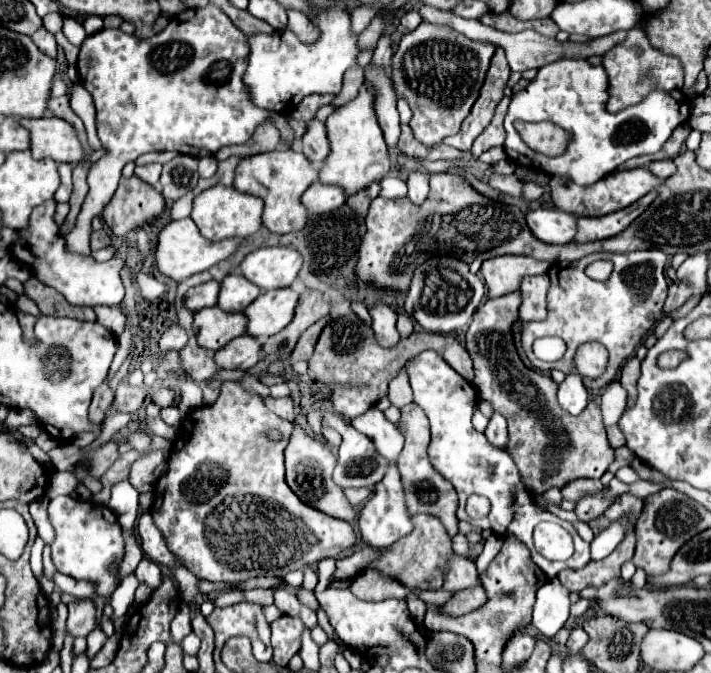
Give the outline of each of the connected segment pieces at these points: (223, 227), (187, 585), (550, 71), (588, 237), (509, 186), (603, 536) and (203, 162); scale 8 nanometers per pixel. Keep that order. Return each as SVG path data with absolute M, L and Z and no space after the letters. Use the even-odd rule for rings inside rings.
M211 186L195 196L191 218L197 224L199 232L209 240L225 240L233 236L251 236L261 228L261 214L263 214L263 200L251 194L243 194L233 186Z
M171 566L169 568L173 578L177 580L179 584L179 590L181 590L181 596L185 600L193 600L193 596L197 594L197 578L185 568L185 566Z
M565 58L539 68L537 76L529 82L529 86L513 94L505 116L507 140L503 148L511 158L511 162L519 166L533 164L533 168L539 168L549 176L569 176L573 182L581 186L589 186L605 178L607 174L615 172L627 160L661 150L661 146L671 136L671 132L679 124L687 122L691 114L689 102L685 100L683 94L677 92L651 92L643 100L643 104L611 114L605 108L609 98L607 86L609 84L607 84L605 68L593 66L583 58L573 58L573 60ZM515 120L527 120L527 122L549 120L569 130L573 134L573 140L563 156L549 158L545 154L527 148L527 144L523 142L523 138L513 126Z
M651 190L647 196L643 196L635 204L623 210L617 210L609 216L579 218L579 232L575 236L575 242L595 242L595 240L605 240L605 238L621 234L621 230L625 230L637 216L641 216L655 198L657 198L657 190Z
M493 176L491 186L497 188L501 194L511 198L523 198L523 182L517 180L517 176Z
M623 520L621 524L615 522L615 524L611 524L607 530L603 530L599 536L595 536L593 542L591 542L591 558L593 558L593 560L603 560L603 558L607 558L607 556L615 550L615 546L623 540L627 526L629 526L629 524L627 524L625 520Z
M215 156L199 158L197 170L201 178L210 178L215 174L215 170L217 170L217 158Z

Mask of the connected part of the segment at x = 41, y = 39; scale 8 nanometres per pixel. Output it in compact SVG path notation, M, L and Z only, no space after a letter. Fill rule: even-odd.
M45 28L37 30L37 32L31 36L31 40L33 40L33 42L37 44L37 48L39 48L41 52L45 52L47 56L51 56L51 58L57 56L57 42L55 42L53 34L47 32Z

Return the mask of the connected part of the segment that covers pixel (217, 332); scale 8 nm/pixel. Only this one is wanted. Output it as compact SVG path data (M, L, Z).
M219 306L195 312L193 330L197 342L209 350L221 350L233 338L247 332L247 316L243 312L225 312Z

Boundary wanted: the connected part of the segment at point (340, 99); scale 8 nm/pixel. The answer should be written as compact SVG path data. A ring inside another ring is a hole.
M355 66L355 68L347 70L345 76L343 76L343 90L335 96L335 100L333 100L331 106L339 108L339 106L347 104L351 98L355 98L355 94L359 92L363 80L365 80L365 70L361 66Z

